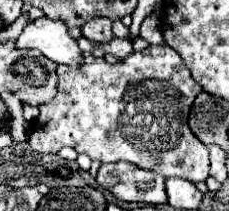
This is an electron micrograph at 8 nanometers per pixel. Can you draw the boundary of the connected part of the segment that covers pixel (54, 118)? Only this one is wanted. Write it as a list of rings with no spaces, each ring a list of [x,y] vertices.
[[[150,45],[146,51],[132,53],[120,63],[108,63],[104,59],[96,59],[92,53],[86,53],[82,67],[58,65],[58,81],[60,87],[56,97],[40,107],[34,133],[28,141],[32,151],[58,153],[62,147],[74,147],[76,153],[86,153],[92,161],[100,163],[128,161],[164,177],[182,177],[188,181],[208,179],[208,149],[188,127],[190,107],[202,87],[192,79],[184,61],[172,47]]]

